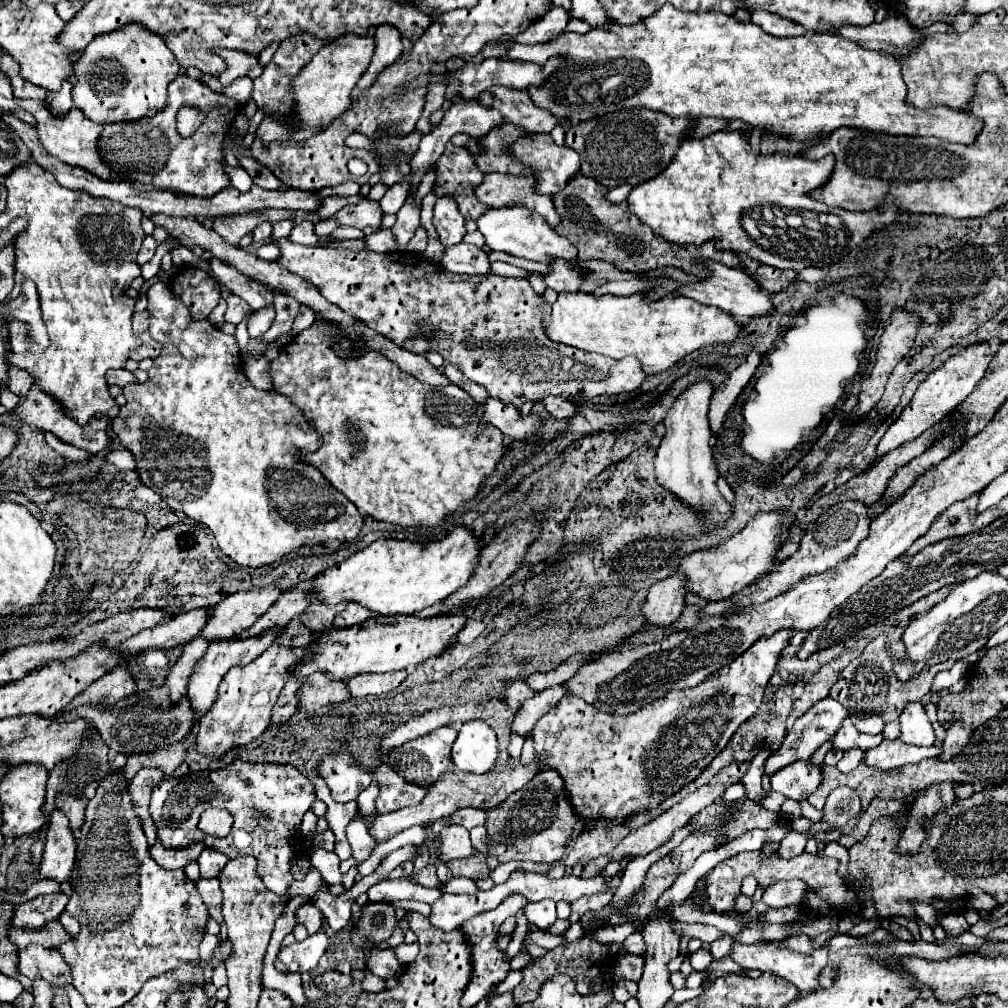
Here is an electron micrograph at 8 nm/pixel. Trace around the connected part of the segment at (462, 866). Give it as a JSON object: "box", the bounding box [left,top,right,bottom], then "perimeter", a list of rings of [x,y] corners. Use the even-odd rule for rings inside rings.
{"box":[446,852,488,880],"perimeter":[[[474,852],[470,858],[466,860],[454,860],[446,864],[450,868],[450,872],[454,872],[454,876],[466,876],[470,880],[474,878],[486,878],[488,876],[488,866],[486,866],[486,856]]]}

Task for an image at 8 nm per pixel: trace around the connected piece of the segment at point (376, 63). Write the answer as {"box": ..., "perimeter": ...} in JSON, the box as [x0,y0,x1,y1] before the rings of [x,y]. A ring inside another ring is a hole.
{"box":[352,24,402,98],"perimeter":[[[390,24],[376,26],[376,52],[374,52],[374,58],[370,62],[370,68],[366,70],[366,74],[360,78],[358,86],[354,88],[352,96],[356,98],[358,92],[366,90],[376,80],[378,72],[384,70],[386,66],[390,66],[400,54],[402,54],[400,32],[394,26],[390,26]]]}

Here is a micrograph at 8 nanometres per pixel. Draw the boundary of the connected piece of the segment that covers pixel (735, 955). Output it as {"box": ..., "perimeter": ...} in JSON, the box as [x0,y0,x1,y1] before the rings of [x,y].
{"box":[732,942,828,994],"perimeter":[[[734,942],[732,946],[732,960],[736,960],[742,968],[756,968],[760,972],[774,972],[776,976],[780,978],[786,978],[790,980],[798,990],[800,994],[810,994],[818,988],[818,974],[822,972],[822,968],[826,966],[826,956],[828,952],[814,952],[814,954],[794,954],[786,948],[778,948],[774,944],[764,944],[764,946],[756,946],[756,944],[740,944],[740,942]]]}

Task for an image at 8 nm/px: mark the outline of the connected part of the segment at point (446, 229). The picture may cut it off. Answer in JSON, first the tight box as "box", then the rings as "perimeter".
{"box":[434,198,464,248],"perimeter":[[[438,198],[434,206],[434,226],[444,248],[458,244],[464,234],[464,216],[460,216],[458,206],[452,198]]]}

